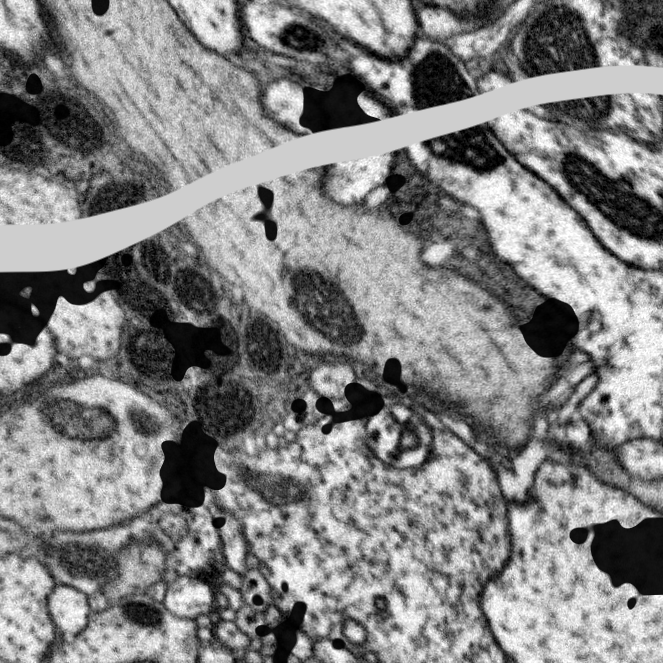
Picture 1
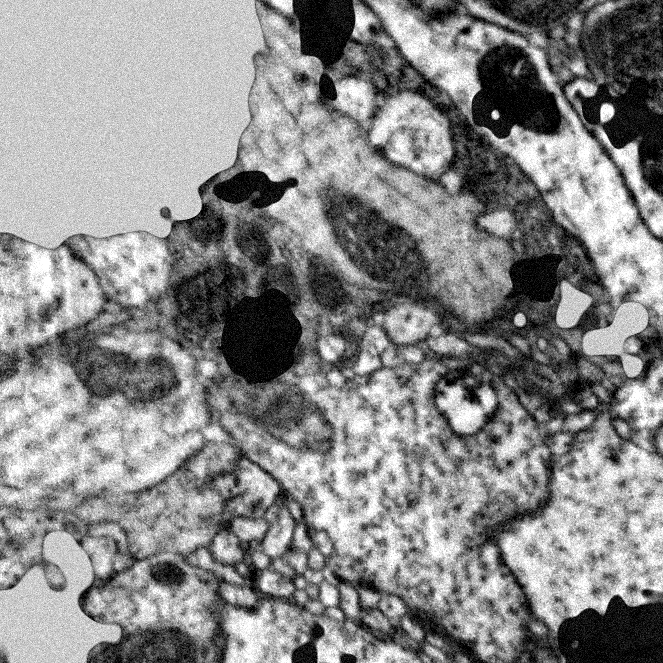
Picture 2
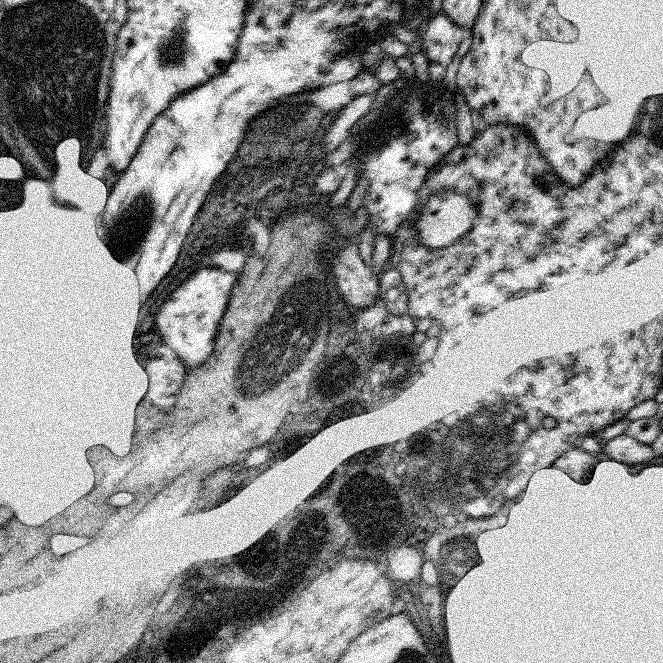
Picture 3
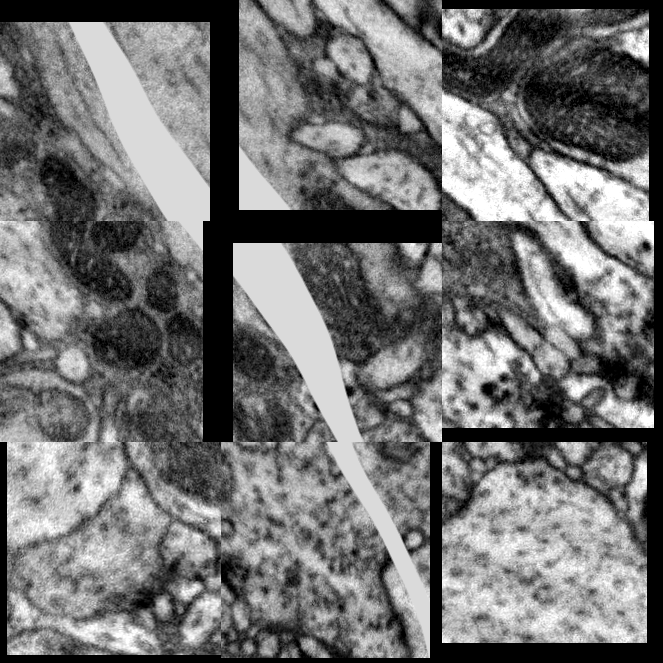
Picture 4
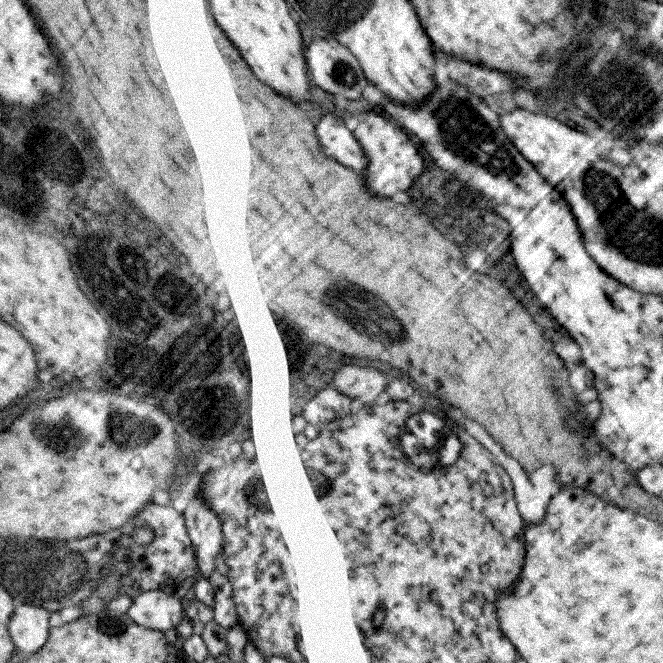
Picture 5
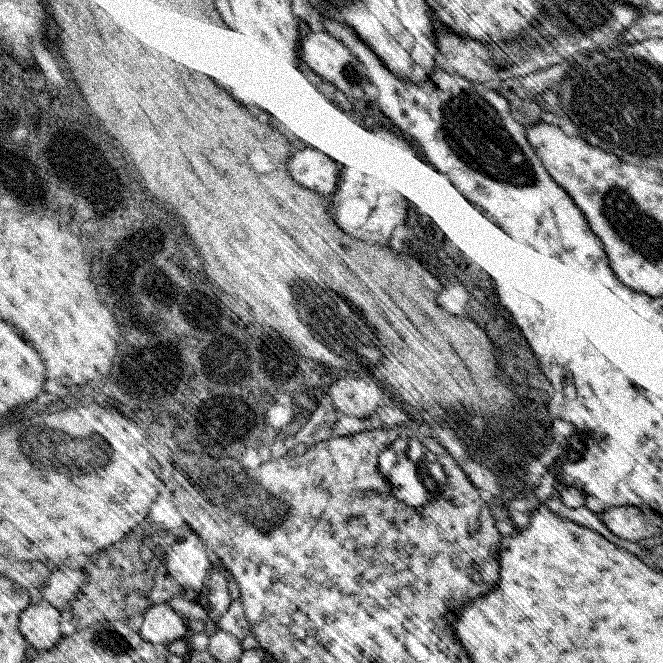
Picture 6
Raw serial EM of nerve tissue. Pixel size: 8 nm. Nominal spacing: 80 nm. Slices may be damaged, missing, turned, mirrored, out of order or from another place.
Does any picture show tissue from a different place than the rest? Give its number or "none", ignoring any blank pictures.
none

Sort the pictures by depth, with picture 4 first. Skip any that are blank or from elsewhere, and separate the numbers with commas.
4, 3, 2, 6, 1, 5

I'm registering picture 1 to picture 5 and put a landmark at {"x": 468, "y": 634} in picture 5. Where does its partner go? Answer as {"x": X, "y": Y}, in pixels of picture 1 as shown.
{"x": 467, "y": 636}

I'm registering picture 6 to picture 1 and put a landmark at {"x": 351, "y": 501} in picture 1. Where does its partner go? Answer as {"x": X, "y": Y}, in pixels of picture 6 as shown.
{"x": 352, "y": 530}

